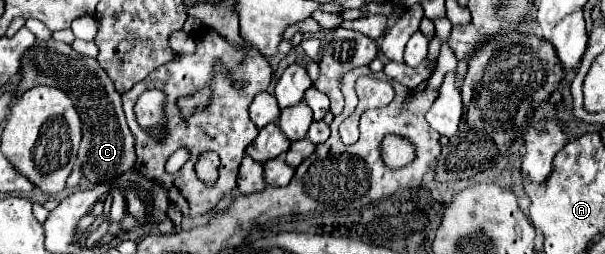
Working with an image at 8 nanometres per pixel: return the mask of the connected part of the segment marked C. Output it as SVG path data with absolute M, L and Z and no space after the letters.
M50 40L26 52L20 68L20 80L16 84L18 84L16 86L18 96L28 88L48 84L64 90L76 102L76 110L82 122L82 142L78 150L78 164L82 168L84 178L90 184L110 182L134 168L136 164L134 136L130 134L130 128L126 124L120 94L112 86L112 80L108 78L108 74L96 62L96 58L76 52L70 44Z

